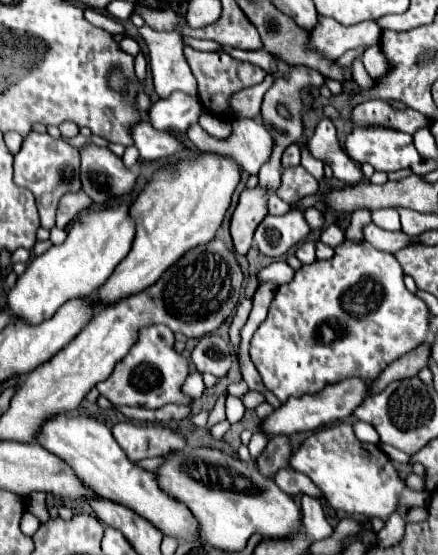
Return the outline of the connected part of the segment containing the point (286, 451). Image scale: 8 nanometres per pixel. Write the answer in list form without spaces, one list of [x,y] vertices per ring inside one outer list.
[[[286,435],[272,437],[266,451],[258,457],[258,471],[272,477],[272,473],[276,473],[276,469],[288,467],[290,455],[292,455],[290,439]]]

